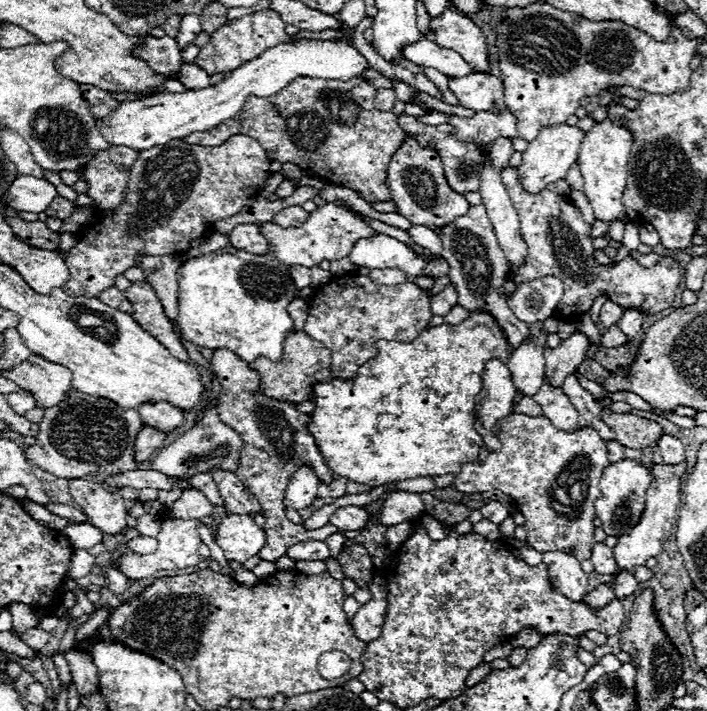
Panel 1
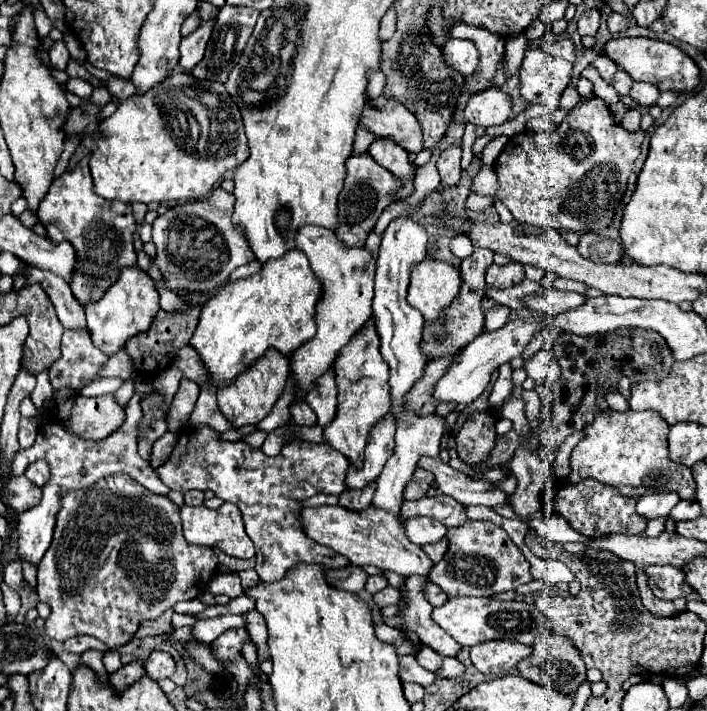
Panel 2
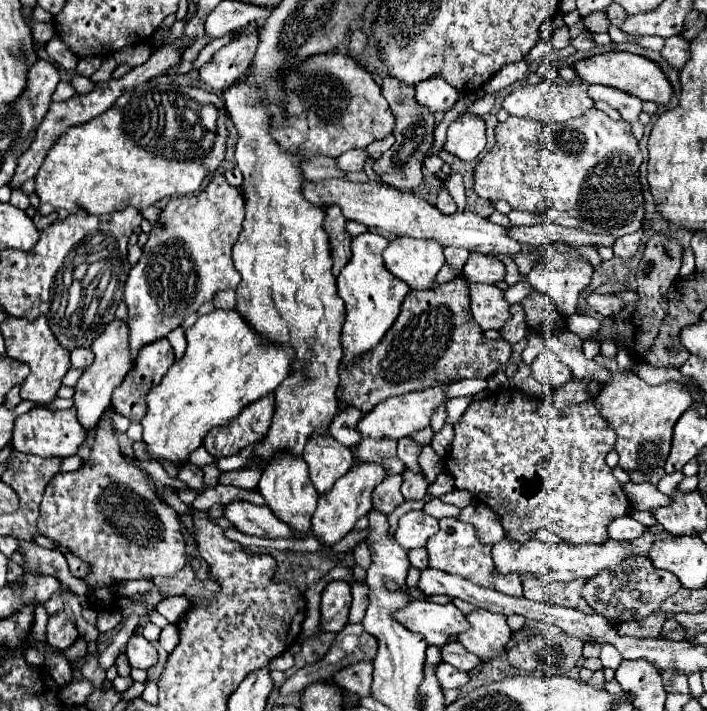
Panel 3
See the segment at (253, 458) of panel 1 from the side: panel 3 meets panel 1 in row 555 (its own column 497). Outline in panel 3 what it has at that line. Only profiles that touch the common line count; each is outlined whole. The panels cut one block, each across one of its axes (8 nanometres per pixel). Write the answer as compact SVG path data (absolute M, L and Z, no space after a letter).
M470 254L468 262L464 264L462 274L470 282L498 284L506 276L506 266L498 258L484 258L484 254Z

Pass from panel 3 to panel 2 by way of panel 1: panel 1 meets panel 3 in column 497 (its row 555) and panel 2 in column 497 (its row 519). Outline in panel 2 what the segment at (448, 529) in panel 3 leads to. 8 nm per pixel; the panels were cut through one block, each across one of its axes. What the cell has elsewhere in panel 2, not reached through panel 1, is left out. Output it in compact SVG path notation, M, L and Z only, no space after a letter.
M466 522L460 528L450 528L446 538L450 538L448 552L442 558L442 562L432 566L430 582L438 584L448 594L448 598L454 598L454 596L494 596L494 594L502 594L508 590L516 590L518 586L534 580L534 576L530 574L530 564L524 558L522 550L510 540L506 530L502 530L494 522Z

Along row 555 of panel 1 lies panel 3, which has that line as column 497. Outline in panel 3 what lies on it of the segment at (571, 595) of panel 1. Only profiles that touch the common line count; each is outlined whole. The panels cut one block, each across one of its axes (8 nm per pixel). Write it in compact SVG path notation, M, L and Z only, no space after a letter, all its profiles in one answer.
M536 538L520 544L514 540L502 540L494 546L494 562L496 570L508 574L508 572L534 572L544 582L570 582L576 578L592 578L604 568L612 568L620 562L624 562L630 556L636 556L634 544L630 540L608 540L604 544L570 544L570 542L540 542Z

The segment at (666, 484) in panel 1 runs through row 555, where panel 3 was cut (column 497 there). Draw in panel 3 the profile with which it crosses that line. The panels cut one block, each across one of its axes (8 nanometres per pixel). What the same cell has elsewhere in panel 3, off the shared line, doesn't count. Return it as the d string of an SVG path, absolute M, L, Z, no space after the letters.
M476 610L468 614L470 630L458 636L466 650L476 654L480 660L500 658L506 652L506 644L512 638L512 630L504 614Z

